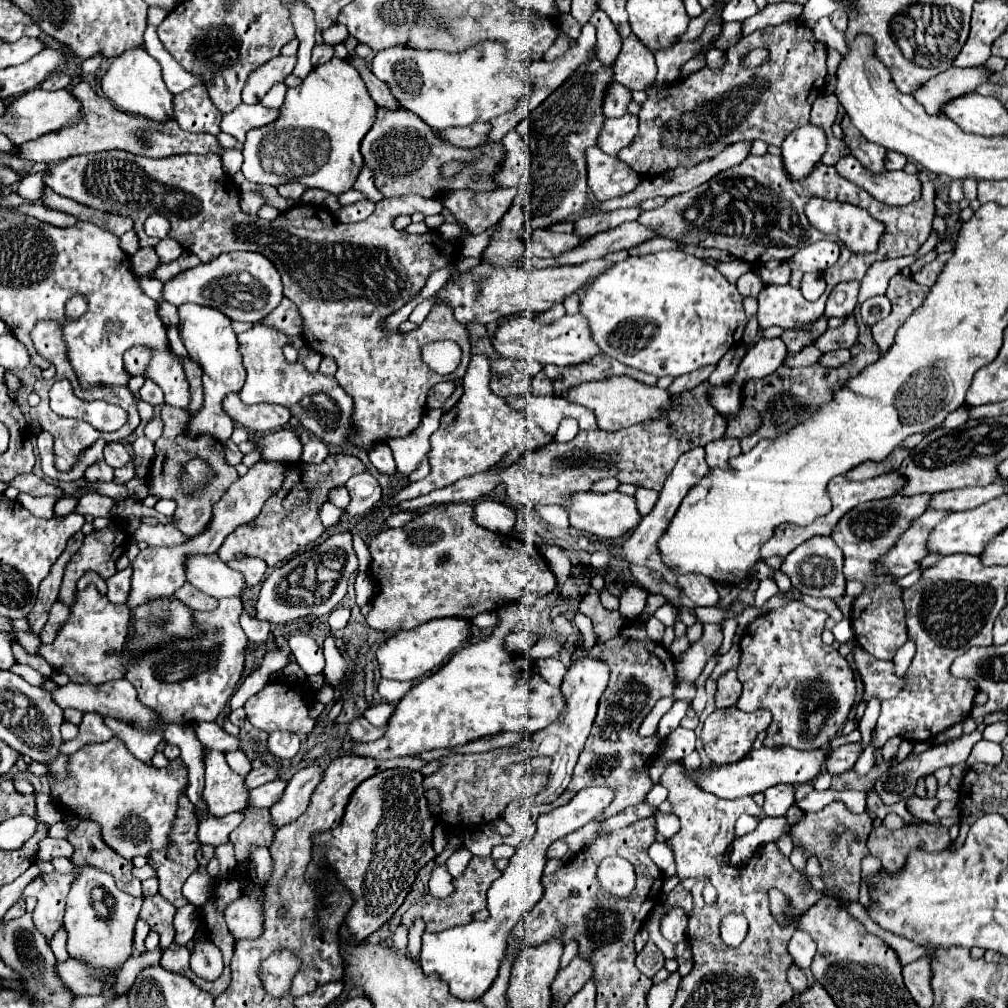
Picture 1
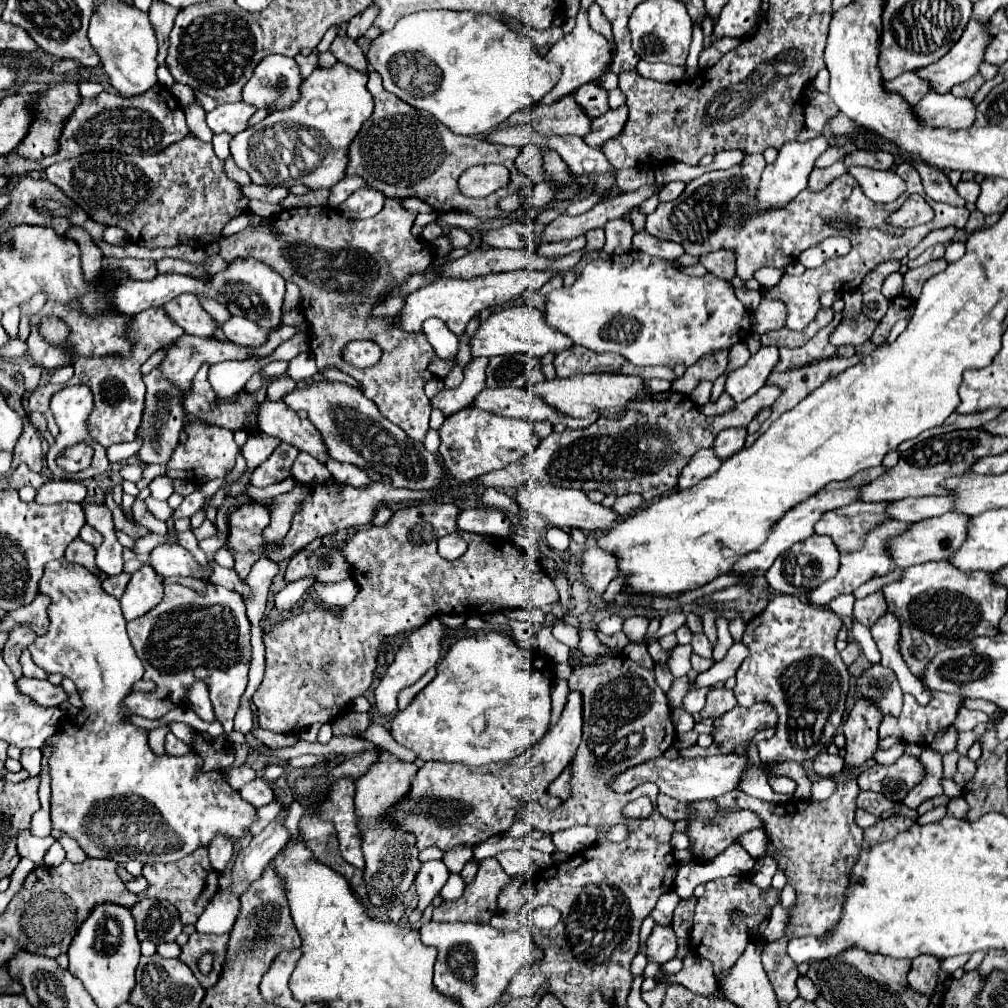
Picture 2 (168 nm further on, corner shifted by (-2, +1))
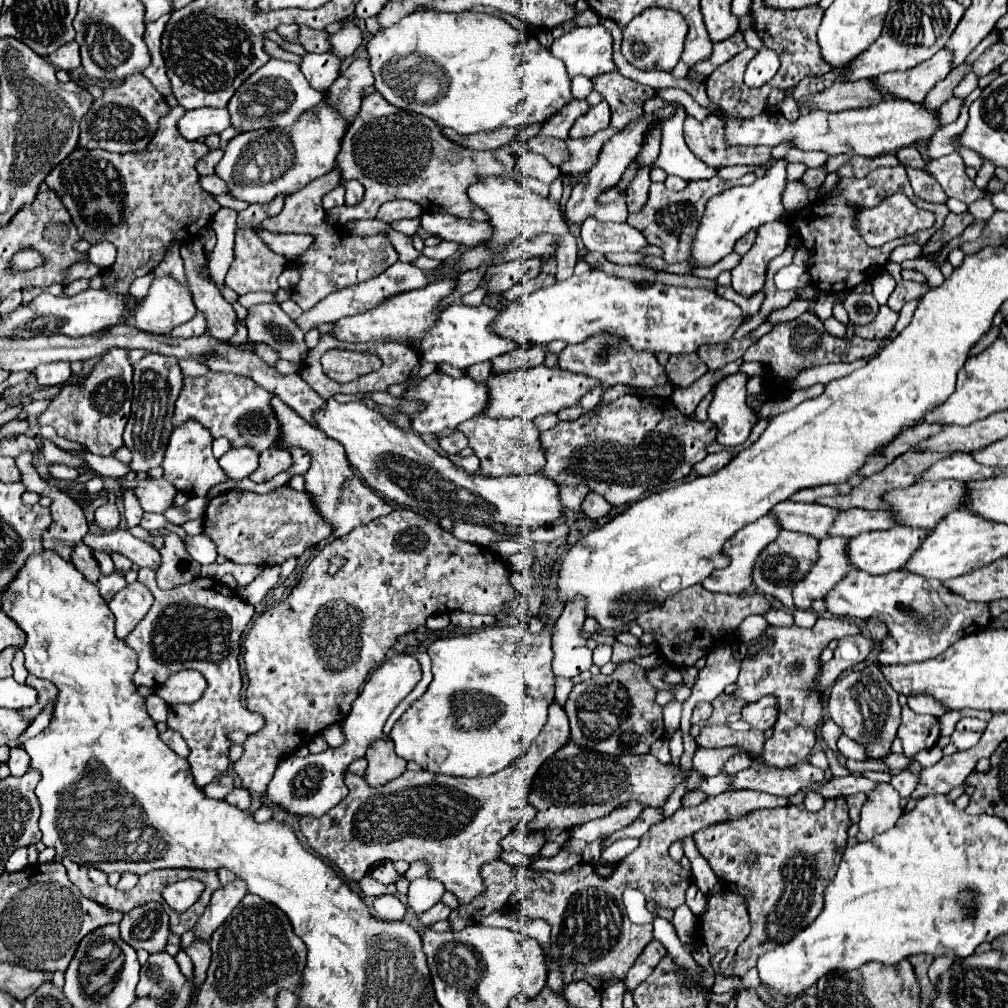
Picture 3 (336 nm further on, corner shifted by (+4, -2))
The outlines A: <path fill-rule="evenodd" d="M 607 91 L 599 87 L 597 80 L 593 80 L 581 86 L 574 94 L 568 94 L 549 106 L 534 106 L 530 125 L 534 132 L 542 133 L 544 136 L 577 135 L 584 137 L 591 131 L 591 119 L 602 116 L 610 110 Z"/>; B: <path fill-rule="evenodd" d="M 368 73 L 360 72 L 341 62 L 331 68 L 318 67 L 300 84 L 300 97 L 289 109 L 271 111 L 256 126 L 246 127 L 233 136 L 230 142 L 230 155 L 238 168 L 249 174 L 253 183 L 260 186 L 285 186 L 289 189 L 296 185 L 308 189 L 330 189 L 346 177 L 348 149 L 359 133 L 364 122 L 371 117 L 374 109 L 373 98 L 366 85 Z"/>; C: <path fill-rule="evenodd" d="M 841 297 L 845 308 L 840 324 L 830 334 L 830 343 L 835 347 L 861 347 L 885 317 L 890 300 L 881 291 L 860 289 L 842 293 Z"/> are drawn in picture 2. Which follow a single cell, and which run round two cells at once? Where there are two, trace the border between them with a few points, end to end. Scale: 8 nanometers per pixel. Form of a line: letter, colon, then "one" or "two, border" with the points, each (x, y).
A: two, border (574, 94), (574, 101), (590, 119)
B: one
C: two, border (862, 291), (860, 310), (865, 315), (879, 321)

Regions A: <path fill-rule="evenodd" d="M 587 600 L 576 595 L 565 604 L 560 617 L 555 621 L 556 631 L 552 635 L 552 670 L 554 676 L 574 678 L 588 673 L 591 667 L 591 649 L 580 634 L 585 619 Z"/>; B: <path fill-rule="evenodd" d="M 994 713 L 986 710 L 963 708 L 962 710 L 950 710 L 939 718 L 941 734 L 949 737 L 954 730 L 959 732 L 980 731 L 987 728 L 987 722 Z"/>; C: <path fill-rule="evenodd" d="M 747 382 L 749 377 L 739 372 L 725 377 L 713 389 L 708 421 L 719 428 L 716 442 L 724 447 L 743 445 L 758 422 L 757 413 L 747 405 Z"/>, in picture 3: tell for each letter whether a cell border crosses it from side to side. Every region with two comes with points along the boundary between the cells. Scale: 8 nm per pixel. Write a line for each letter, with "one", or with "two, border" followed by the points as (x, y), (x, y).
A: one
B: two, border (986, 722), (981, 718), (965, 715), (954, 725), (954, 729)
C: one

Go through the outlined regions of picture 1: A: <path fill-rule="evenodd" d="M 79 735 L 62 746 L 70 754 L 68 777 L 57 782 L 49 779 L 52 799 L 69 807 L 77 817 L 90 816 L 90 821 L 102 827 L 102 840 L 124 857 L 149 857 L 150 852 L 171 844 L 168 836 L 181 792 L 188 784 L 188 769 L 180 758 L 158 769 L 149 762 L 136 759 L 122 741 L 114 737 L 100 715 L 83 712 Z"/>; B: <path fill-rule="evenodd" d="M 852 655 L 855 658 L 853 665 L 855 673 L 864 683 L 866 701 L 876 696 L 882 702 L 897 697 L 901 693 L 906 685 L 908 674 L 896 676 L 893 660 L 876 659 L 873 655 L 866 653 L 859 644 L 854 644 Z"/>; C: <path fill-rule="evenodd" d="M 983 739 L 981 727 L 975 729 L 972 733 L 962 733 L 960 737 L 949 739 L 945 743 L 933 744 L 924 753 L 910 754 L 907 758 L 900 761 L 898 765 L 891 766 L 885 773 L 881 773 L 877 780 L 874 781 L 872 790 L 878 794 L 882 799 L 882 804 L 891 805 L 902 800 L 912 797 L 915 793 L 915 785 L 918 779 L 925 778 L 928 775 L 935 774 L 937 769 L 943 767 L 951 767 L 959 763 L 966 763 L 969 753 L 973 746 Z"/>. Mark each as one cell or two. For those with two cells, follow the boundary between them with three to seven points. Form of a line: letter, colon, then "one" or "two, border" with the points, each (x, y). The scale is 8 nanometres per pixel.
A: two, border (113, 737), (105, 742), (84, 744), (70, 754)
B: one
C: one

